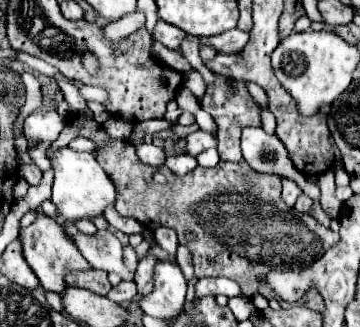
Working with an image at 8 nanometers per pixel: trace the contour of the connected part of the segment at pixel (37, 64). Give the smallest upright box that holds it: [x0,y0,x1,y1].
[18,53,56,77]

